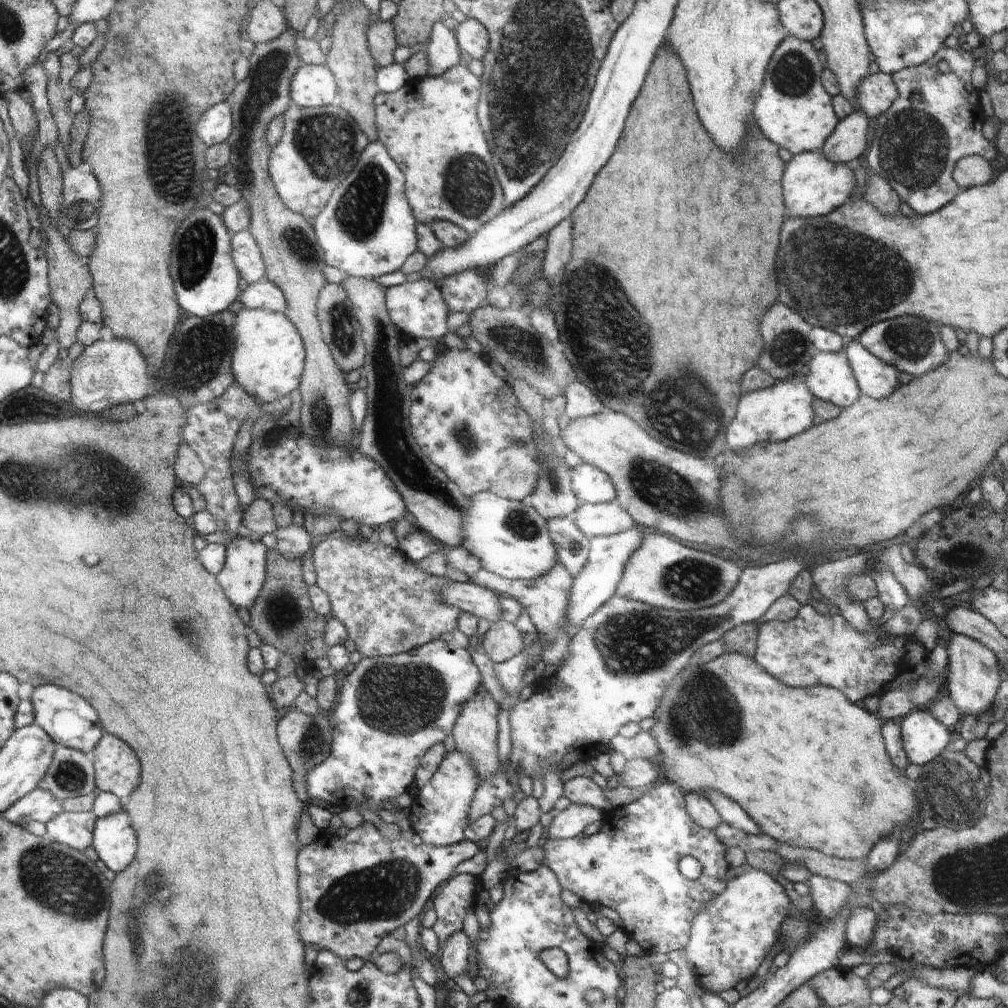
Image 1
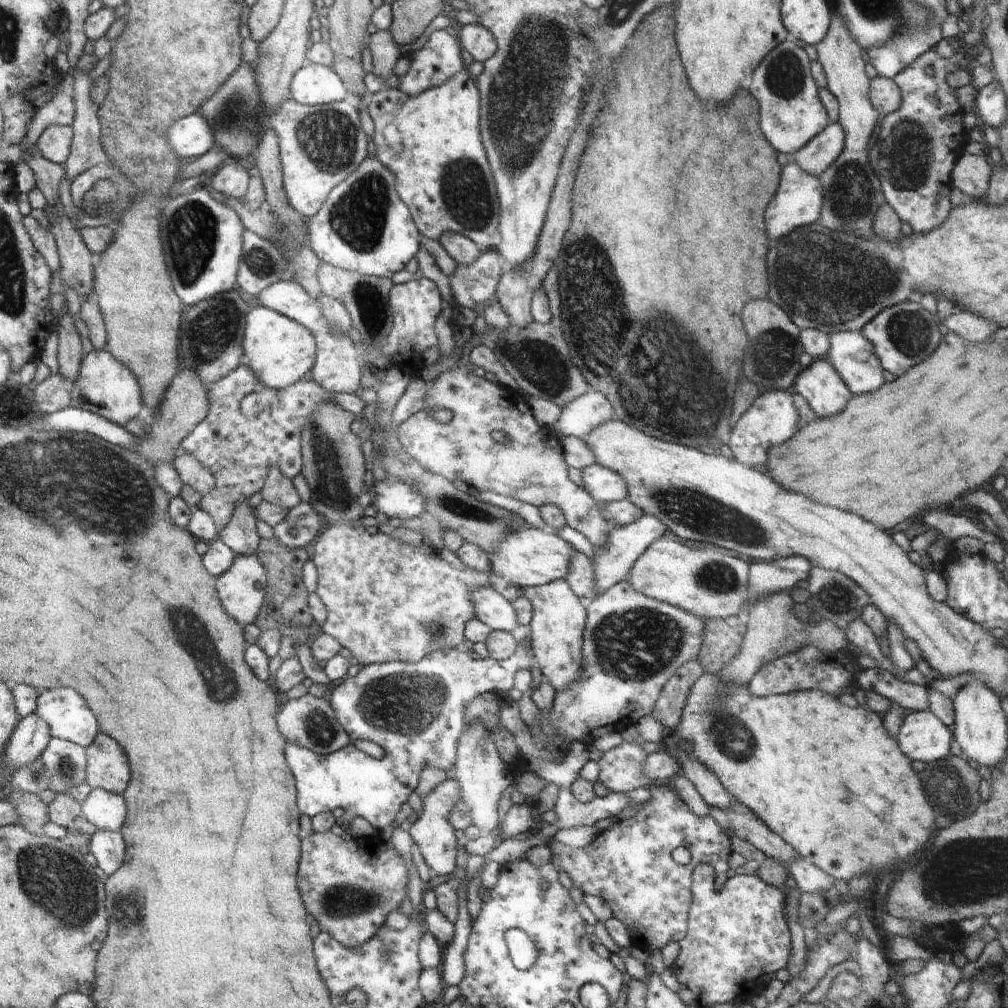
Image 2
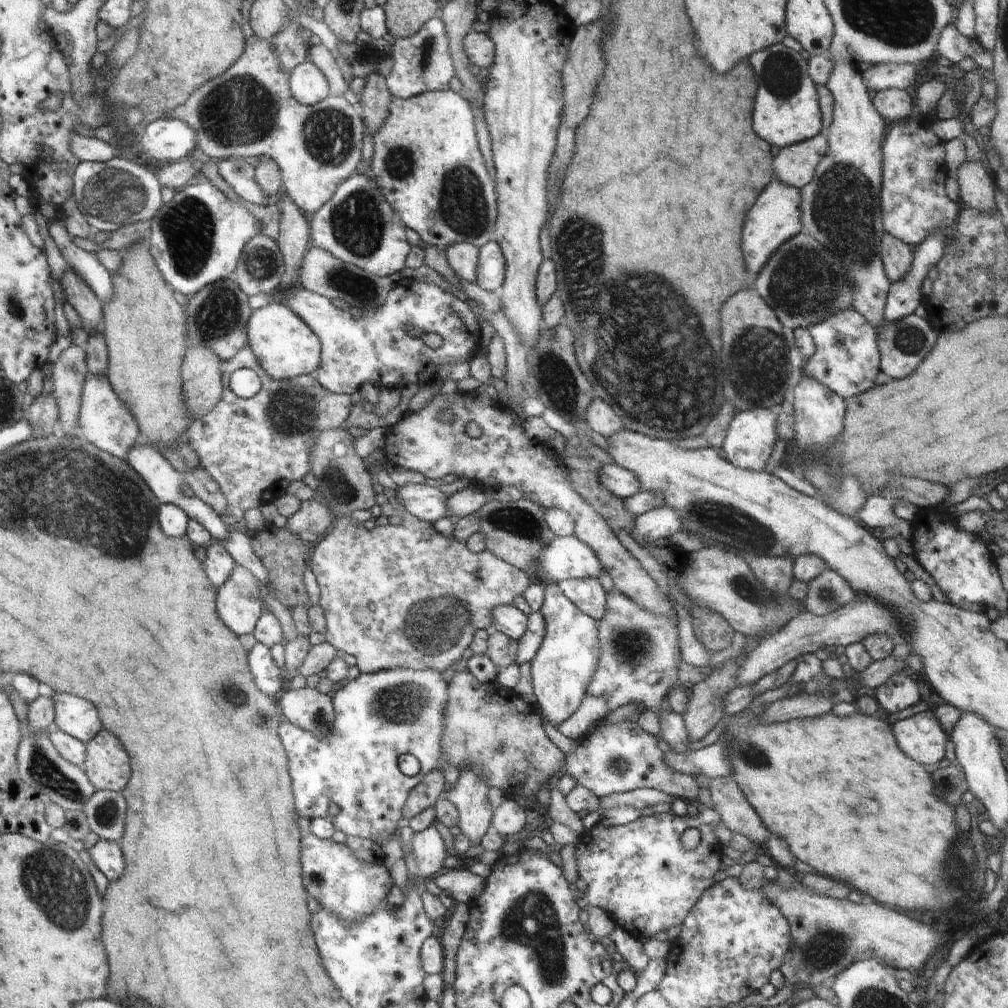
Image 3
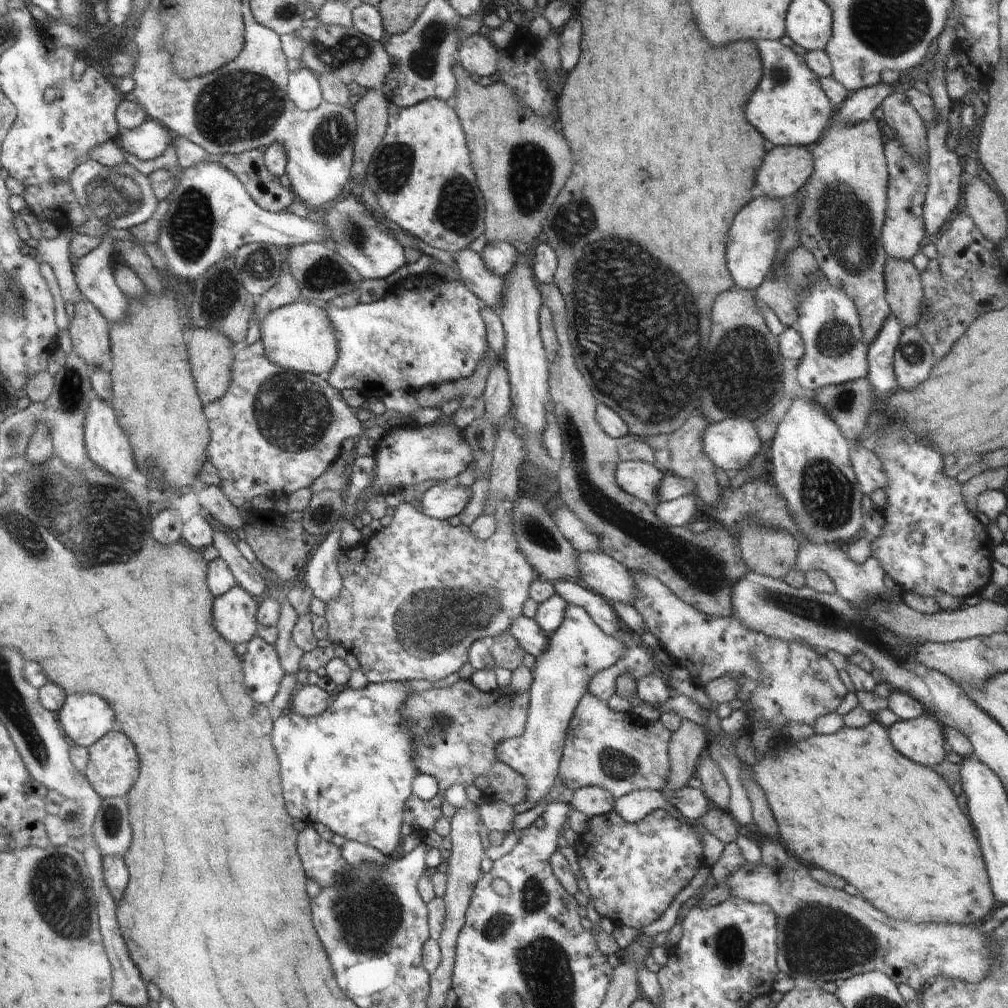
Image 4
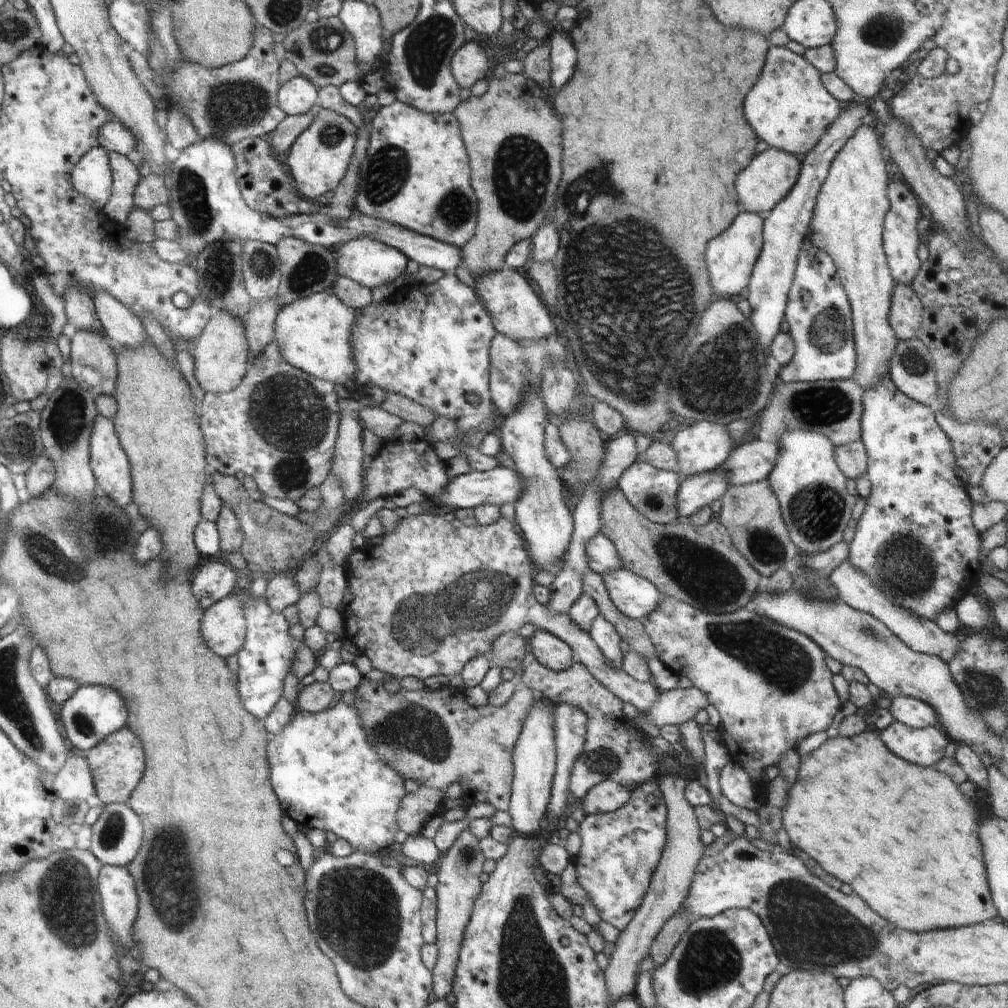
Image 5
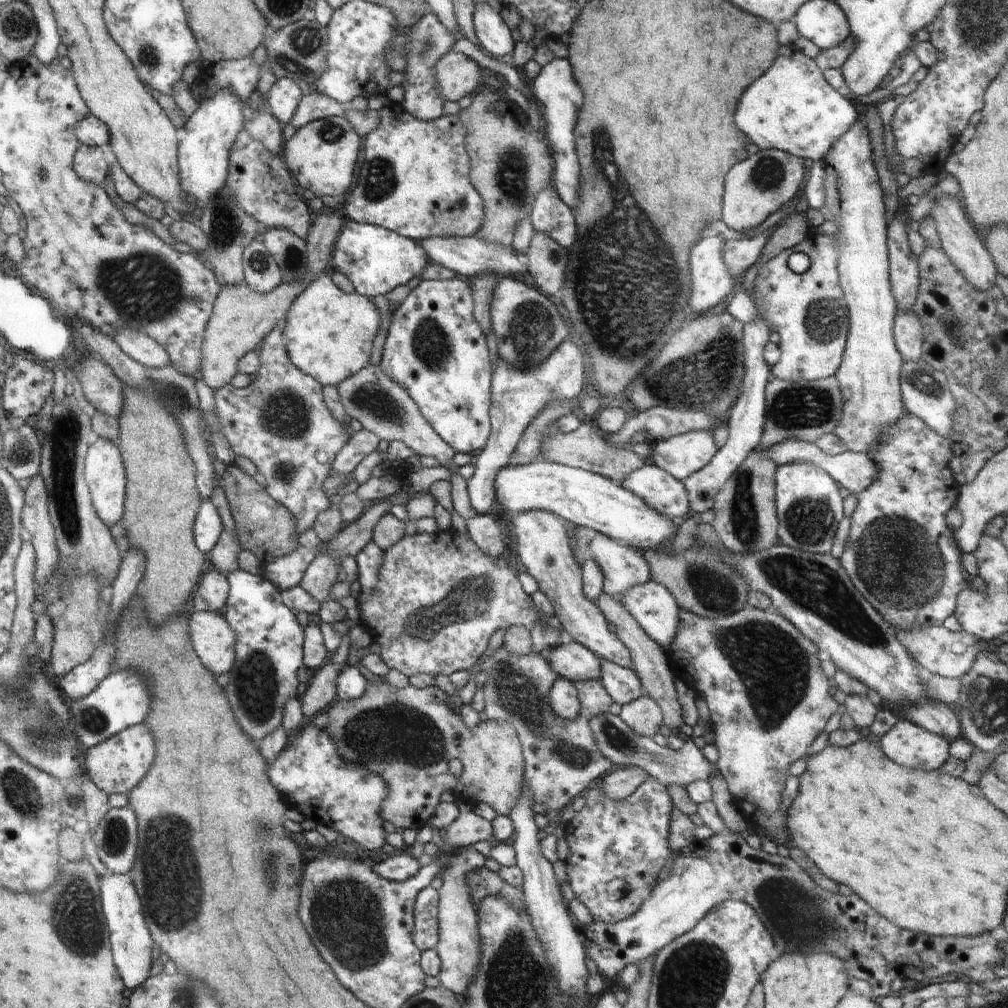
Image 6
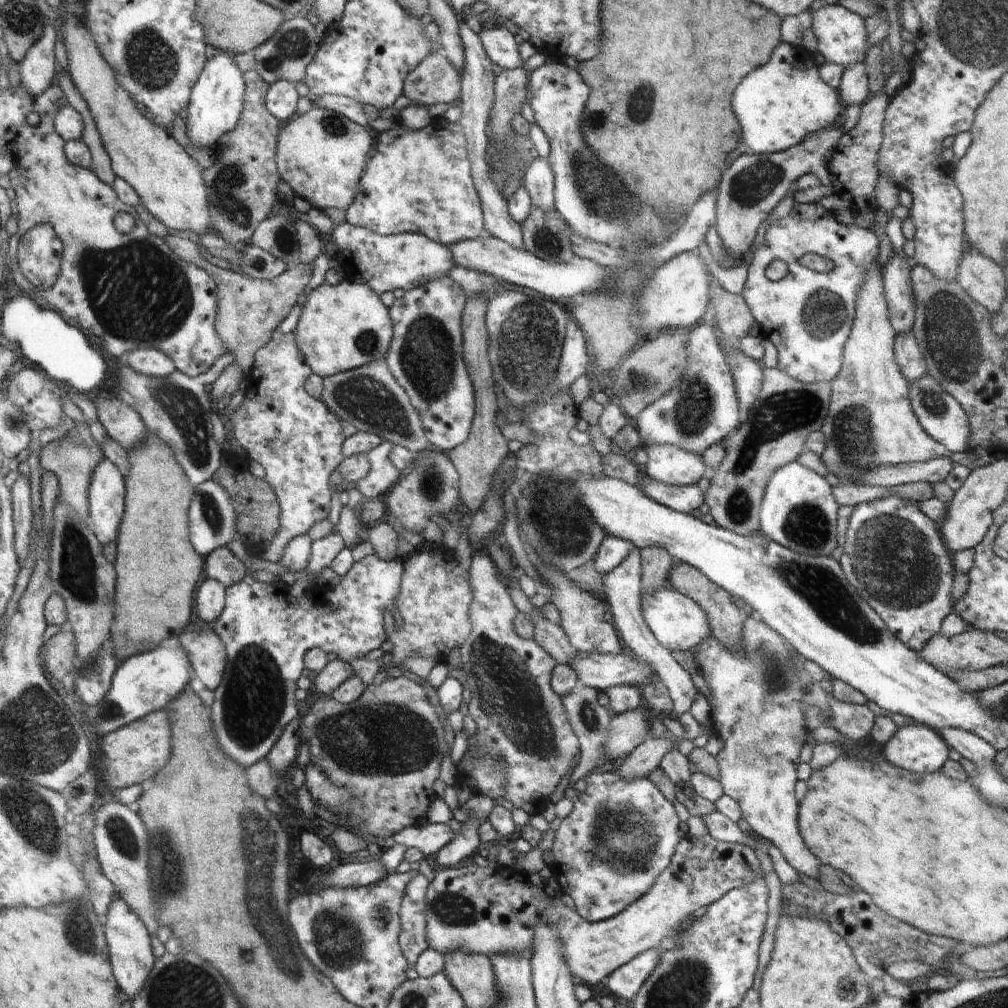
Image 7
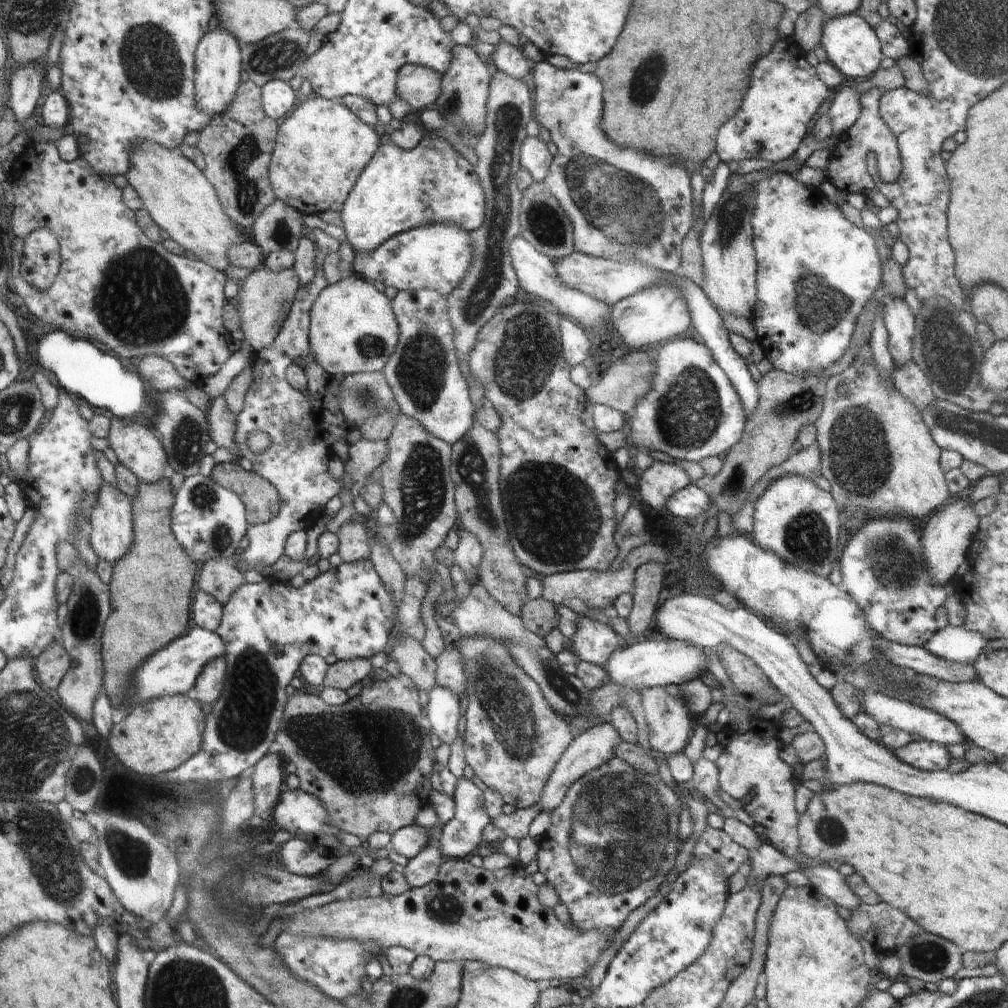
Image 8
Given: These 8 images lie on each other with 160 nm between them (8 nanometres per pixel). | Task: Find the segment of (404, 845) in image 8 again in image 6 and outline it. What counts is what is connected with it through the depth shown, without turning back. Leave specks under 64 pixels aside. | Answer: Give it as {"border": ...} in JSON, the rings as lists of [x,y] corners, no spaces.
{"border":[[[458,796],[455,804],[460,814],[446,832],[442,832],[442,839],[451,846],[450,851],[459,848],[459,846],[470,846],[480,840],[492,838],[491,822],[475,814],[472,810],[472,803]]]}

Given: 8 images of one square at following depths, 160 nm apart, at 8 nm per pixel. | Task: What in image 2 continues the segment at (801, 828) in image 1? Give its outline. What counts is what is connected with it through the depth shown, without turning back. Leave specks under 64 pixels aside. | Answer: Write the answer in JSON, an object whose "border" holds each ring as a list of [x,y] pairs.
{"border":[[[704,671],[690,687],[685,700],[684,713],[681,714],[679,725],[674,730],[674,742],[675,746],[682,751],[685,750],[685,747],[688,751],[693,751],[693,755],[718,777],[734,799],[750,809],[771,831],[792,846],[800,857],[814,863],[835,879],[848,882],[858,876],[858,868],[860,868],[860,872],[868,872],[868,870],[882,872],[884,868],[896,866],[900,860],[908,858],[914,850],[918,850],[928,840],[928,836],[932,834],[932,828],[934,828],[934,812],[922,792],[920,778],[912,770],[910,760],[900,752],[900,748],[896,744],[897,739],[894,740],[886,734],[882,722],[883,717],[868,709],[863,703],[850,707],[843,704],[838,696],[824,694],[818,689],[760,698],[760,696],[752,694],[747,685],[729,685],[721,679],[720,675]]]}

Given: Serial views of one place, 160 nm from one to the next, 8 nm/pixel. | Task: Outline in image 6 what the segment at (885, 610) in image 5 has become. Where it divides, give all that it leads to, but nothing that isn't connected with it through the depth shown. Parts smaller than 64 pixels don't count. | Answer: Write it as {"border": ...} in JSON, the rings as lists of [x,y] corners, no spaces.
{"border":[[[943,625],[918,627],[917,629],[900,629],[894,628],[895,636],[898,642],[908,650],[912,659],[916,660],[922,668],[928,670],[932,675],[938,675],[943,678],[960,679],[964,673],[967,673],[976,657],[977,650],[984,647],[985,649],[997,649],[998,643],[978,642],[978,638],[971,636],[963,631],[950,631]]]}

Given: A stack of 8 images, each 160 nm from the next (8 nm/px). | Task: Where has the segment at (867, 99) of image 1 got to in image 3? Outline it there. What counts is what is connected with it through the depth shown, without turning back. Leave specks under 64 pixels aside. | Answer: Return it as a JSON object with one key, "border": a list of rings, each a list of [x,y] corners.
{"border":[[[902,89],[876,91],[873,105],[887,126],[906,120],[914,112],[915,106],[913,93]]]}

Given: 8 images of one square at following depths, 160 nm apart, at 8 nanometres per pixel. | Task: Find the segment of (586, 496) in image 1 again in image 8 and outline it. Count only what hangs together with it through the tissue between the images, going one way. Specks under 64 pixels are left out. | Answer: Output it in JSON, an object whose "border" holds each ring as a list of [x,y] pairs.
{"border":[[[694,483],[675,492],[667,502],[667,510],[670,517],[682,518],[689,521],[695,519],[701,512],[709,512],[709,496]]]}

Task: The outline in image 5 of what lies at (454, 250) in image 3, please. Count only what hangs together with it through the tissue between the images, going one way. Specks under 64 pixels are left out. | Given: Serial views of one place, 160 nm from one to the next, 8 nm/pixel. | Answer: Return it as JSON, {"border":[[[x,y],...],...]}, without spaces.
{"border":[[[504,265],[495,271],[488,271],[475,278],[476,288],[487,306],[488,314],[494,319],[496,330],[509,336],[518,342],[526,343],[532,339],[544,339],[554,335],[554,322],[546,310],[546,306],[540,302],[540,298],[534,294],[530,284],[520,276],[516,269]]]}

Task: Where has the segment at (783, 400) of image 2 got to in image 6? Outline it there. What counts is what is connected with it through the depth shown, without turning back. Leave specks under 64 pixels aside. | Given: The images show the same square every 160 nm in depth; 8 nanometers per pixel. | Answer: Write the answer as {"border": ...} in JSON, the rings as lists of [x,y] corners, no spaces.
{"border":[[[692,431],[656,442],[652,460],[674,478],[683,481],[706,466],[717,450],[710,431]]]}

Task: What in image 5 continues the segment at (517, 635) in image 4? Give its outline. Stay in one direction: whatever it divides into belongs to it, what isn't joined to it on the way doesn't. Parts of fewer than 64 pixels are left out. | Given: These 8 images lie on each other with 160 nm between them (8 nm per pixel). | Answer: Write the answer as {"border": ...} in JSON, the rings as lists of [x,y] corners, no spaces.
{"border":[[[538,629],[529,639],[529,647],[534,658],[553,671],[560,672],[574,664],[570,646],[554,633]]]}

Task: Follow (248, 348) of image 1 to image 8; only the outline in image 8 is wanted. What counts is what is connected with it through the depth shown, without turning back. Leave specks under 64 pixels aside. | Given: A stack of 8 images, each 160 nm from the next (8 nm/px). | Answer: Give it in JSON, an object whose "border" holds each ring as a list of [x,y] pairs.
{"border":[[[354,274],[329,284],[312,305],[310,347],[313,358],[330,375],[355,375],[386,368],[399,340],[399,321],[386,294]]]}

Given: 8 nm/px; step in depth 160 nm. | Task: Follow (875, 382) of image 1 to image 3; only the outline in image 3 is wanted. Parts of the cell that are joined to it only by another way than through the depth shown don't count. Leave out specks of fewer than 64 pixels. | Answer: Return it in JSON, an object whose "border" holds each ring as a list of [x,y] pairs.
{"border":[[[852,309],[839,312],[833,317],[808,328],[815,342],[816,352],[806,360],[802,374],[816,378],[843,399],[855,397],[875,385],[880,374],[877,330]]]}

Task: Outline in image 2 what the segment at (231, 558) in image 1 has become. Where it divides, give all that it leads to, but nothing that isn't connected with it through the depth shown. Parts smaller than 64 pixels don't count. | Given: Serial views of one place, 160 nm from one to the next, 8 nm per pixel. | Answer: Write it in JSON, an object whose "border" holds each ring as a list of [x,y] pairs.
{"border":[[[240,555],[236,556],[231,567],[218,577],[218,594],[220,594],[220,602],[224,602],[224,606],[228,606],[228,614],[241,624],[254,623],[257,620],[258,612],[261,612],[262,602],[264,602],[264,594],[266,594],[266,573],[262,564],[258,562],[258,556]]]}

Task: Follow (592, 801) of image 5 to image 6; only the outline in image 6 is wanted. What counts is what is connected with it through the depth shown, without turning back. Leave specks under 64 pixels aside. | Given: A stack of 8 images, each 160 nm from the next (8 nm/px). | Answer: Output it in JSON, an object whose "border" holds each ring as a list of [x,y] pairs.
{"border":[[[619,767],[600,780],[601,793],[611,801],[620,802],[630,796],[646,779],[647,772],[640,767]]]}

